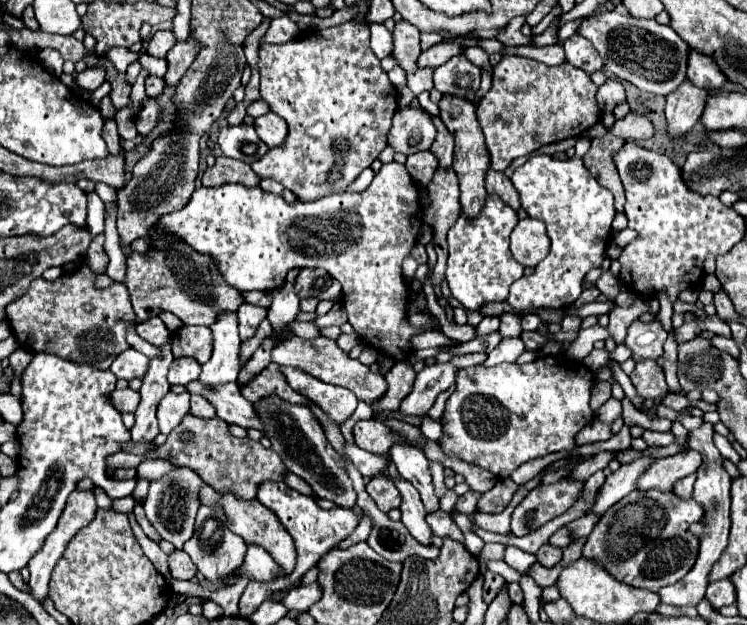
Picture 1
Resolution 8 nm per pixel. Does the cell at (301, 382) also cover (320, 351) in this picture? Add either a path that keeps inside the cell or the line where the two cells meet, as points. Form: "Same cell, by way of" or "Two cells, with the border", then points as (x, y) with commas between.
Two cells, with the border (281, 367), (295, 368), (306, 372), (310, 376), (314, 376), (314, 378), (318, 378), (318, 380), (322, 380), (322, 382), (344, 386), (345, 388)

